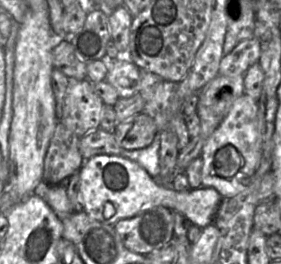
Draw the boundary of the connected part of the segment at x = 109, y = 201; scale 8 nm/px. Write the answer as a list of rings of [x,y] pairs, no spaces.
[[[96,155],[85,160],[80,172],[80,199],[84,212],[95,220],[114,226],[116,222],[138,215],[156,206],[165,206],[184,215],[200,228],[214,223],[223,197],[212,187],[199,187],[187,192],[163,186],[136,162],[120,155]]]

